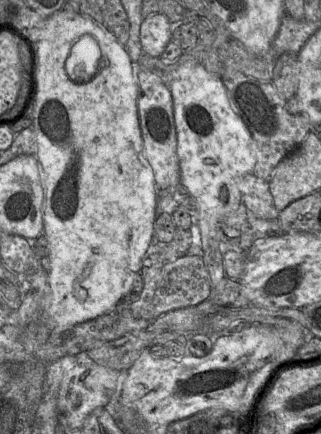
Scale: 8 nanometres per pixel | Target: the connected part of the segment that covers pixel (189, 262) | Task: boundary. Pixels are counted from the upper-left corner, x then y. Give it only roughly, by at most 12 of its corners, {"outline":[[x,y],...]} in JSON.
{"outline":[[202,256],[165,263],[153,299],[153,321],[209,299]]}

